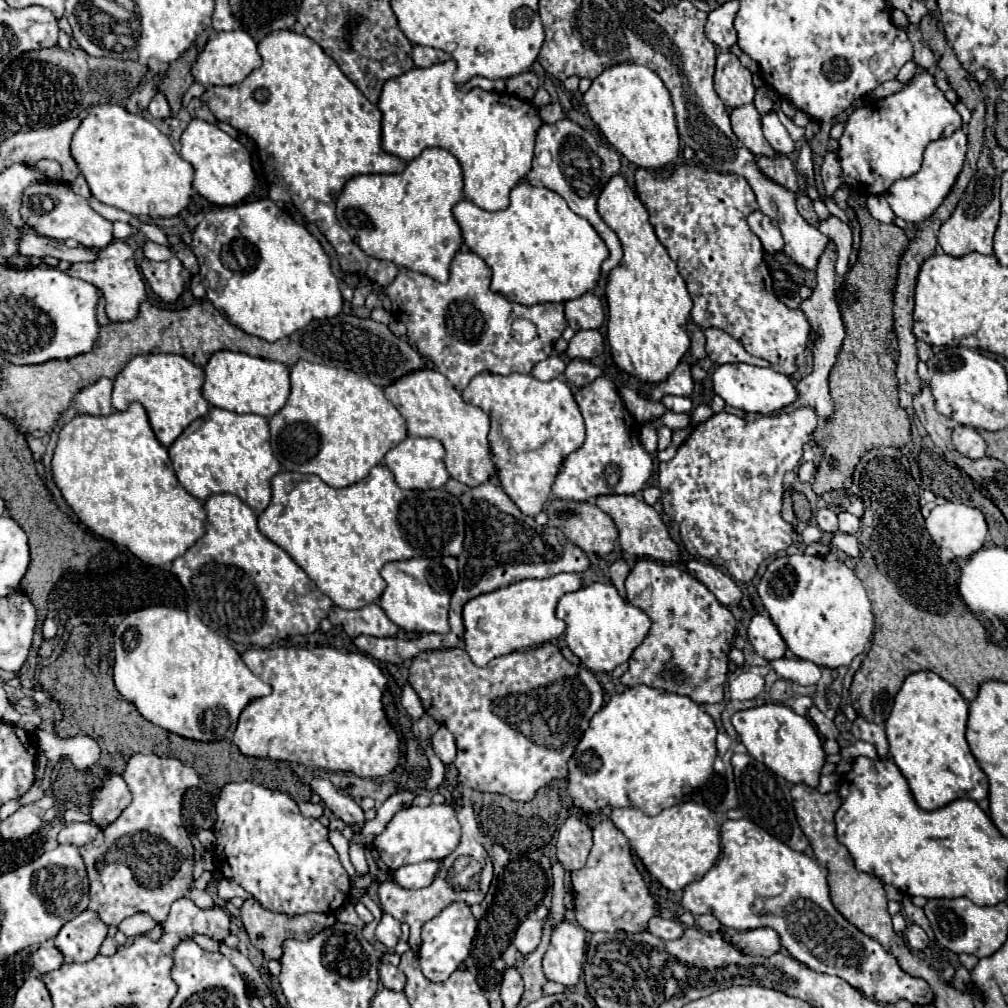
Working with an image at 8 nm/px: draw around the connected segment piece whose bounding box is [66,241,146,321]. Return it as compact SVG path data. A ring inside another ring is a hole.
M112 241L110 245L100 249L98 257L90 263L72 263L66 273L70 277L88 281L102 291L104 301L106 301L104 311L106 311L110 321L130 321L130 319L134 319L136 313L138 313L138 305L142 301L146 301L146 285L144 285L144 279L138 271L134 251L124 241Z

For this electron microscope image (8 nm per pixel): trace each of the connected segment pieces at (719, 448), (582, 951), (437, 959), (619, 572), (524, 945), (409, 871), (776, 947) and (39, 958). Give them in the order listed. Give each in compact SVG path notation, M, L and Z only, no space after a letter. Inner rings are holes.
M800 407L792 413L766 415L756 421L744 421L726 411L714 413L696 425L688 439L676 449L676 455L660 463L658 485L662 491L664 513L680 525L680 539L686 551L696 559L706 559L716 567L724 567L732 579L752 579L758 565L792 545L792 525L782 519L782 477L800 465L804 443L812 441L818 415L812 407Z
M562 921L552 937L550 947L542 959L542 971L546 979L574 987L582 975L586 961L586 931L576 925Z
M452 903L440 915L430 919L422 929L422 945L418 951L424 977L430 981L446 981L458 969L458 965L470 955L474 935L476 919L472 917L470 907L466 903Z
M616 559L616 561L610 565L610 579L612 579L614 587L618 589L618 593L620 593L622 597L626 597L624 579L628 577L628 573L630 573L630 567L628 567L628 563L626 563L624 559Z
M526 919L524 923L520 923L520 927L516 929L516 937L514 937L514 945L522 955L532 953L542 937L542 921L538 919Z
M422 861L408 867L400 867L394 871L394 883L404 889L420 889L434 881L440 863L436 861Z
M770 927L736 933L732 937L732 943L734 943L734 947L738 947L740 951L744 951L748 955L762 955L762 957L770 957L782 949L780 935Z
M42 945L38 947L32 955L32 967L38 973L50 973L54 969L58 969L64 963L64 955L54 947L54 945Z

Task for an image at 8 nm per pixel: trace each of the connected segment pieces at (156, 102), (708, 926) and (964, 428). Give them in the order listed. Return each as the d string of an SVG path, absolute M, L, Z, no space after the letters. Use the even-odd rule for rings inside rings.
M156 93L152 97L152 103L148 105L148 111L154 119L164 119L164 117L170 117L170 105L166 101L166 97L162 93Z
M706 913L706 915L700 915L698 917L698 927L704 929L704 931L708 931L708 933L714 933L714 931L720 929L720 921L714 915Z
M958 425L952 431L952 441L954 447L960 455L970 457L970 459L980 459L986 455L986 441L982 439L982 435L968 425Z

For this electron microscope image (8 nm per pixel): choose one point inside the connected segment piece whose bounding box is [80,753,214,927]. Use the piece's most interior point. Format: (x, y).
(141, 863)

